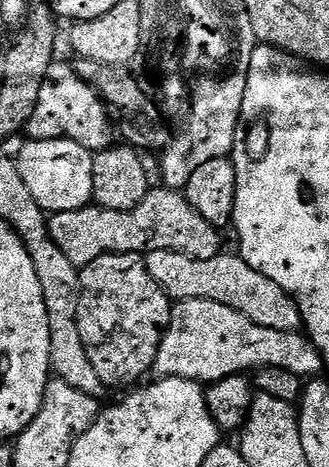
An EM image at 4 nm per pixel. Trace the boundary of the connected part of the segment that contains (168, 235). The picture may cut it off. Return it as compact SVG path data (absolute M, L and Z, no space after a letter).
M160 188L148 189L145 200L137 204L132 210L104 210L102 206L90 205L73 212L61 212L50 215L49 225L53 244L65 252L69 264L80 268L93 264L102 254L142 254L146 255L149 250L168 250L184 254L197 260L213 260L224 249L223 242L219 239L220 231L209 220L203 217L187 199L186 193L178 189Z

